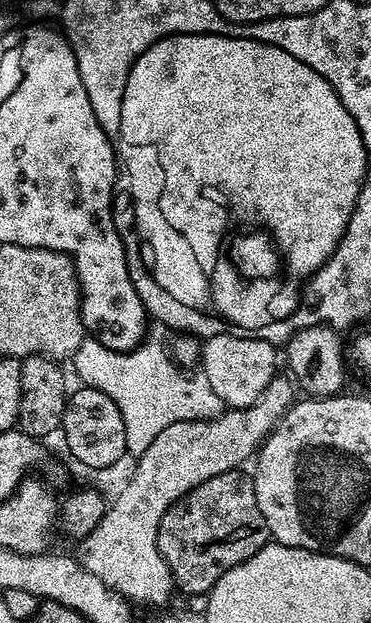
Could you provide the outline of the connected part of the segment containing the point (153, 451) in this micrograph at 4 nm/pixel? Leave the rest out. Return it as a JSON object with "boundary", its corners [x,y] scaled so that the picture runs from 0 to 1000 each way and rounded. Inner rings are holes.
{"boundary":[[[736,607],[706,631],[706,637],[682,653],[609,657],[585,673],[539,673],[536,676],[472,676],[472,682],[450,682],[385,729],[367,732],[369,745],[348,762],[348,775],[326,782],[326,790],[286,812],[278,836],[256,843],[256,849],[232,865],[216,867],[218,891],[213,902],[256,923],[278,939],[315,949],[350,970],[383,968],[391,974],[434,974],[456,961],[456,953],[469,953],[466,928],[450,900],[439,900],[439,888],[429,888],[423,864],[429,862],[429,836],[439,823],[472,804],[482,804],[515,785],[526,785],[547,772],[580,766],[590,759],[642,754],[652,746],[690,732],[701,716],[712,711],[728,692],[744,685],[747,677],[768,666],[771,660],[795,645],[795,621],[776,607]]]}

